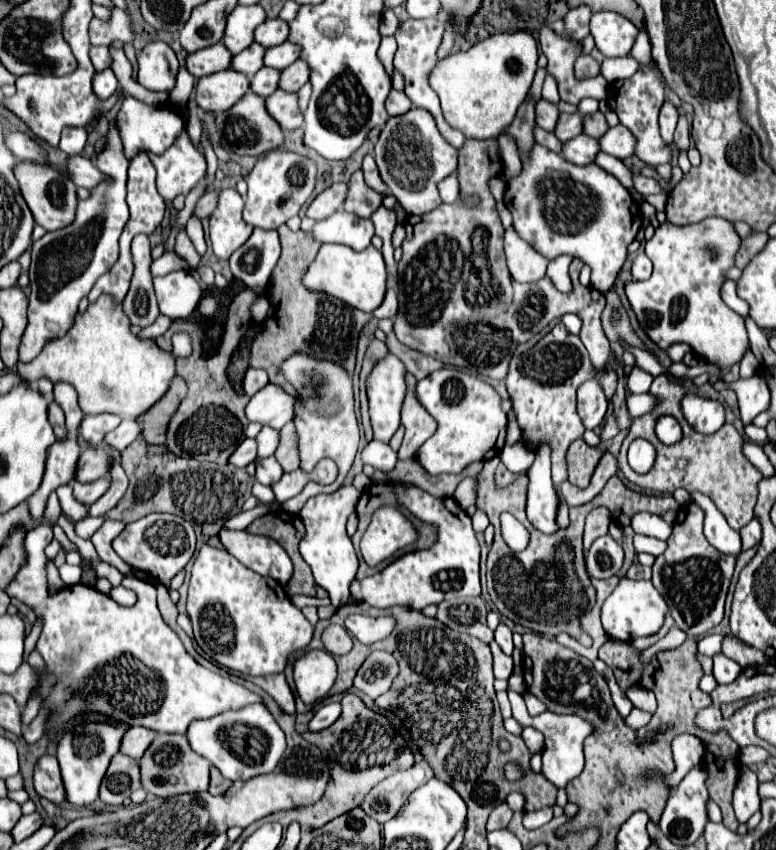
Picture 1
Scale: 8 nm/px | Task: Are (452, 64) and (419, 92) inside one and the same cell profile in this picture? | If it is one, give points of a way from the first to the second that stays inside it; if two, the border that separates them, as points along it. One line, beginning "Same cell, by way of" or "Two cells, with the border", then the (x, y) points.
Two cells, with the border (438, 58), (437, 64), (426, 76), (427, 83), (438, 95), (442, 116), (445, 118), (445, 121), (450, 125), (450, 128), (463, 133), (466, 139)

